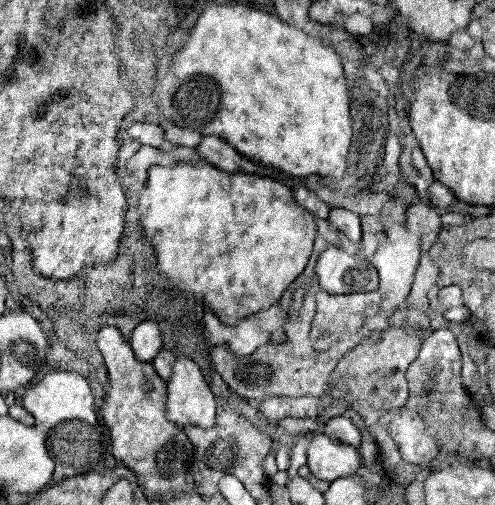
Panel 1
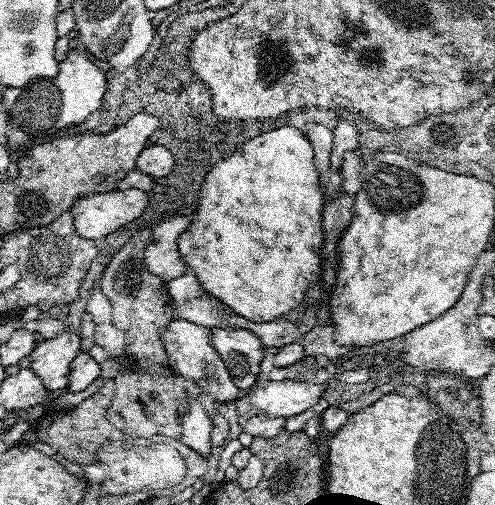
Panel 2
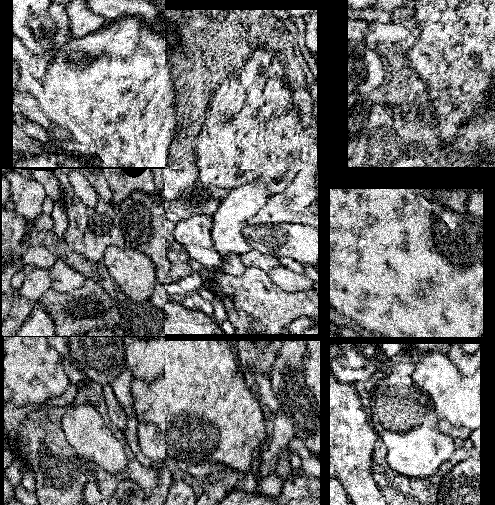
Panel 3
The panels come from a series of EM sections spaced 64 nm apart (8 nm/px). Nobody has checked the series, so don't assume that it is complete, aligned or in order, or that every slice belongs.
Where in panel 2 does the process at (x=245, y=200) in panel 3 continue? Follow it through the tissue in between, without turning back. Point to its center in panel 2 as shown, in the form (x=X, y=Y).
(x=278, y=399)

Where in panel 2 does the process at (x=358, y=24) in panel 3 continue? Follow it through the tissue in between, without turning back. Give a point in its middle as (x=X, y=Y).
(x=351, y=173)

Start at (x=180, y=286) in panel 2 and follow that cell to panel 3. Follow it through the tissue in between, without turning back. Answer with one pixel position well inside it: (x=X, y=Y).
(x=83, y=24)

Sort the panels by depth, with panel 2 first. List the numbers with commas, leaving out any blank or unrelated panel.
2, 1, 3

